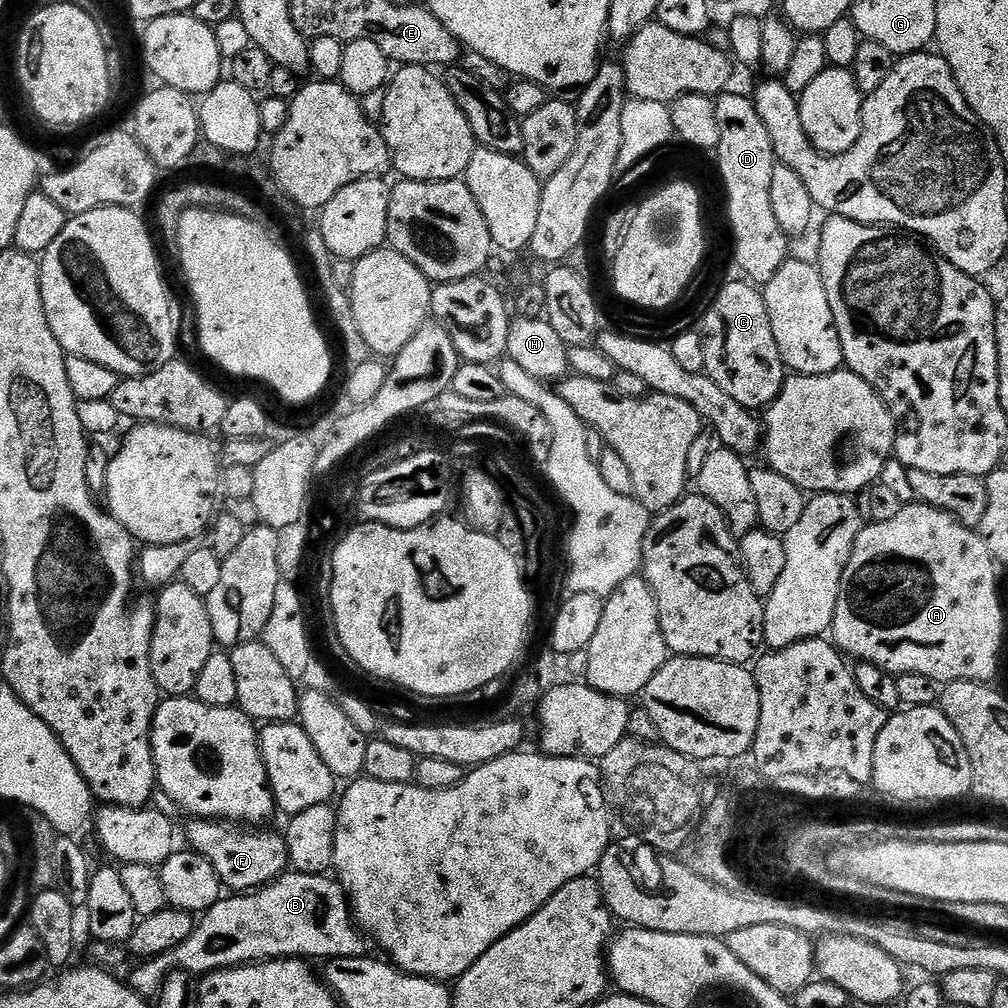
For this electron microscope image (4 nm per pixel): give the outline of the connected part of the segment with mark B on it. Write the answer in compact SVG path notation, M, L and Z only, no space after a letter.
M289 870L270 884L243 894L232 894L221 898L209 912L199 917L193 927L190 938L182 942L173 952L164 956L145 959L132 972L130 987L145 998L159 997L164 979L177 970L193 974L219 972L221 968L238 968L241 964L255 964L265 960L282 960L285 958L307 958L309 961L327 962L341 960L347 956L364 958L369 955L370 940L356 923L350 907L349 897L344 894L344 887L339 880L325 874L302 874Z

